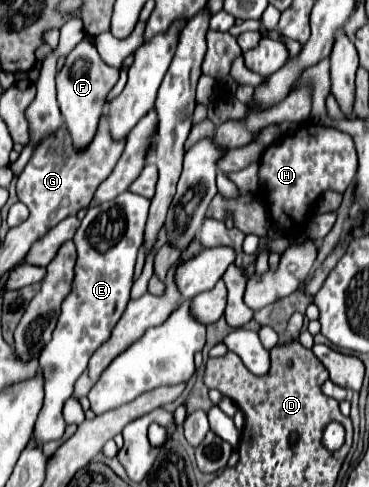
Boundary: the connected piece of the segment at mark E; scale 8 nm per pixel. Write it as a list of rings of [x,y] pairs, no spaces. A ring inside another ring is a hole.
[[[127,190],[111,202],[89,208],[73,238],[77,246],[73,290],[61,306],[61,316],[51,342],[39,356],[39,364],[45,374],[45,404],[35,424],[35,448],[41,448],[51,440],[61,440],[67,426],[63,420],[63,404],[67,398],[71,398],[73,384],[87,368],[91,354],[111,336],[113,326],[125,312],[133,284],[137,252],[143,244],[147,212],[149,200]]]

